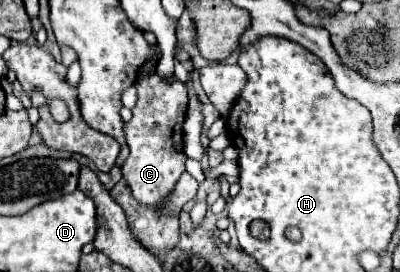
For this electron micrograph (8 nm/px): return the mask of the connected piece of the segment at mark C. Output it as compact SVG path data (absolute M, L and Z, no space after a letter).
M158 74L140 78L136 82L138 102L132 108L132 120L124 124L124 138L130 148L130 156L122 166L122 176L144 206L160 204L176 186L184 172L184 148L182 148L182 124L188 108L188 88L176 76L170 80Z

